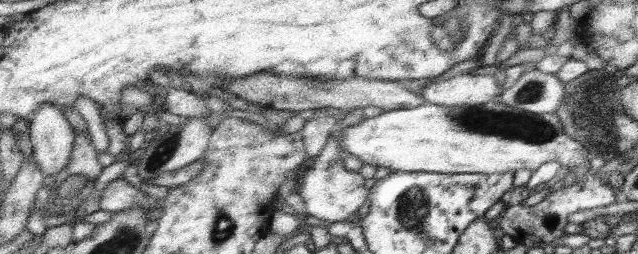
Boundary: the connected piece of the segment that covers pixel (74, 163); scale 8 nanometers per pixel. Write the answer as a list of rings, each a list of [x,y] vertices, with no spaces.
[[[76,132],[75,143],[71,152],[69,165],[63,172],[55,175],[57,182],[63,182],[71,176],[83,176],[95,180],[103,171],[103,166],[97,160],[98,151],[91,145],[91,140],[85,134]]]

